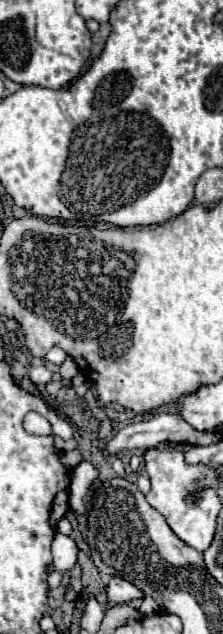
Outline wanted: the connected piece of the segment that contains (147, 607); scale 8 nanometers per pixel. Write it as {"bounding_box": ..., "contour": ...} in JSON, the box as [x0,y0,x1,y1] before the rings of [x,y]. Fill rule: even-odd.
{"bounding_box":[138,595,160,617],"contour":[[[148,595],[142,599],[142,605],[140,605],[140,609],[138,609],[141,617],[150,617],[150,615],[154,615],[154,613],[158,613],[158,611],[160,611],[160,609],[158,609],[156,601],[154,601],[152,597],[148,597]]]}

